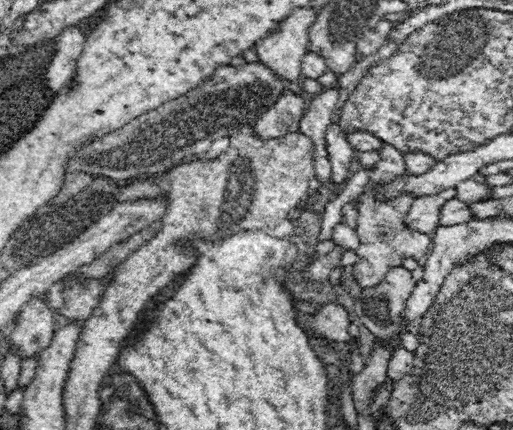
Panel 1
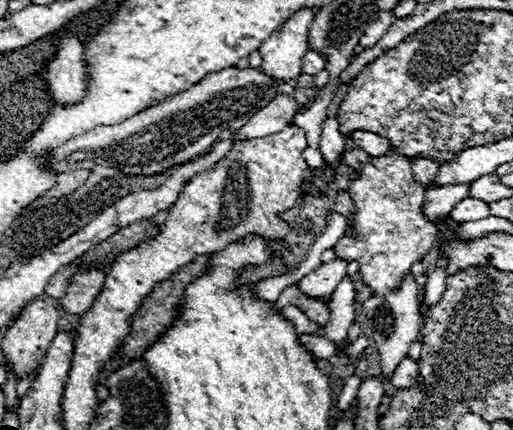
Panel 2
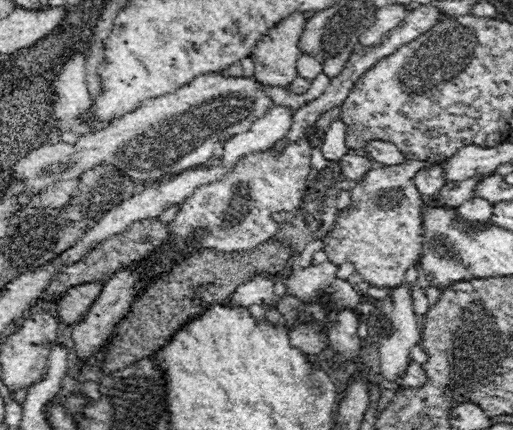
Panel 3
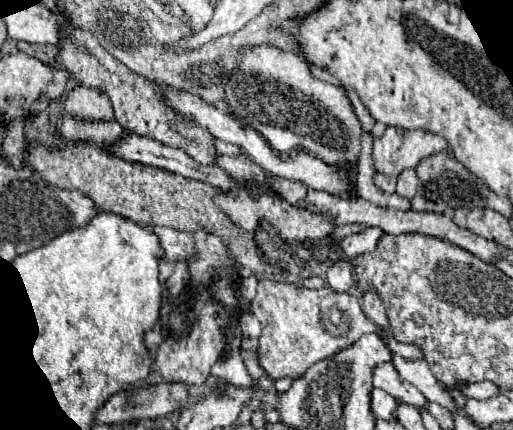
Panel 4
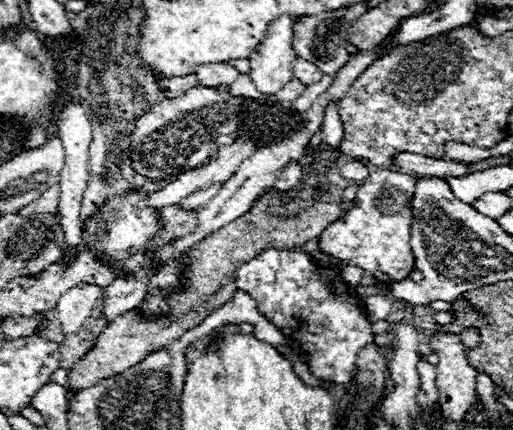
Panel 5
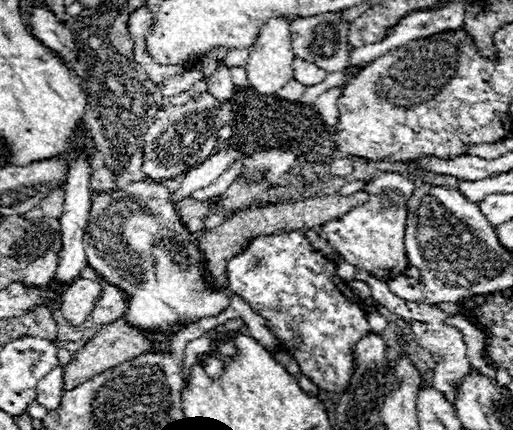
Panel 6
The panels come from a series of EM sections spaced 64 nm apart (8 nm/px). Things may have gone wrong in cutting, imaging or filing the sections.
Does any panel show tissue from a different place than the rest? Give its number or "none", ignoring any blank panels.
none

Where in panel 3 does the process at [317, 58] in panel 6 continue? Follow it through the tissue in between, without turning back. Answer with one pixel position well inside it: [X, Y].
[330, 37]

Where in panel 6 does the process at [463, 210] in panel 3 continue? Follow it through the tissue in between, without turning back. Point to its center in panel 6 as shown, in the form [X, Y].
[499, 209]

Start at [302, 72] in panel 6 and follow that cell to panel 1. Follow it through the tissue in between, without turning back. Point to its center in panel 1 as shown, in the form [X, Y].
[313, 67]

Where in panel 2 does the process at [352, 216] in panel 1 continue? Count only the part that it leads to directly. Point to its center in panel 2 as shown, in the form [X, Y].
[344, 204]

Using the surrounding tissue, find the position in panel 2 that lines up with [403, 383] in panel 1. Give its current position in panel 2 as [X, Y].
[403, 388]

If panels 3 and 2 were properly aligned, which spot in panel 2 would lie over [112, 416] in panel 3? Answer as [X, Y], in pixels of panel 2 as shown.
[115, 415]

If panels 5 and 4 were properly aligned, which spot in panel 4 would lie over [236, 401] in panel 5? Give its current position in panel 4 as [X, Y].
[89, 290]

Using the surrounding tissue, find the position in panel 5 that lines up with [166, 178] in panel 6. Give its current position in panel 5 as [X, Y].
[161, 178]

